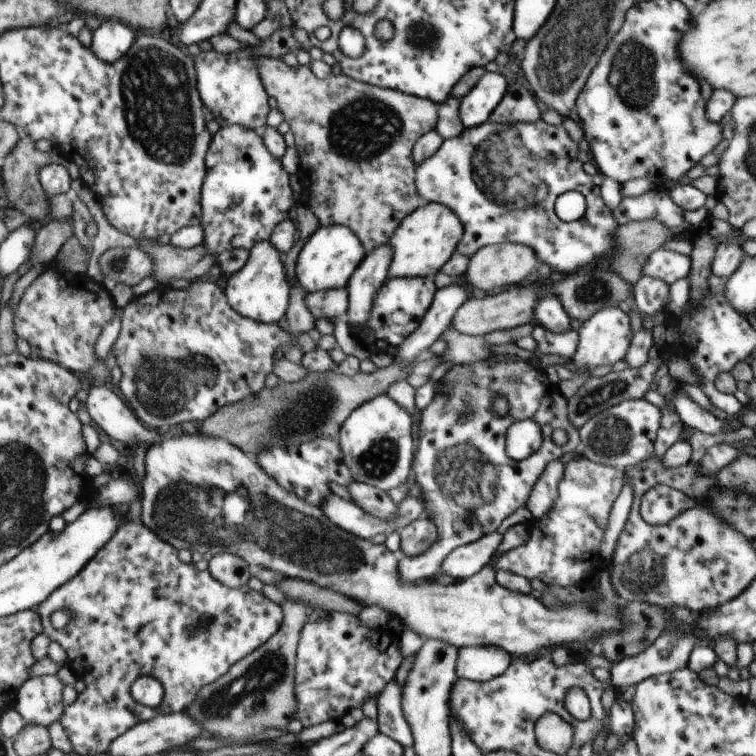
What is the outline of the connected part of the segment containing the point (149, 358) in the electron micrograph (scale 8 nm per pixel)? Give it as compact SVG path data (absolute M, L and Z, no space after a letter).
M204 278L195 283L189 283L188 286L182 289L158 285L144 296L134 296L123 309L121 333L119 334L119 338L117 338L117 342L113 344L112 350L117 366L122 372L122 379L120 380L119 386L123 398L127 400L128 404L131 404L131 408L135 410L136 416L139 416L139 420L148 429L171 431L172 429L177 429L181 424L185 424L185 422L199 425L206 419L210 419L210 417L215 415L221 408L227 405L237 404L247 397L258 395L259 392L265 389L265 378L267 378L269 374L274 373L276 363L275 352L277 352L277 350L281 350L281 352L286 354L290 348L293 348L293 344L295 344L295 348L299 348L299 350L307 353L317 349L319 340L321 340L321 334L316 328L309 330L307 333L303 332L301 336L295 336L289 327L283 329L276 323L262 323L261 321L255 321L242 316L237 310L234 310L230 306L225 290L221 290L210 278Z

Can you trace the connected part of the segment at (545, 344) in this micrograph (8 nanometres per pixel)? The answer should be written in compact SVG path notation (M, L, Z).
M535 325L530 336L535 340L535 350L533 350L533 357L527 361L529 364L534 365L535 368L539 367L537 360L539 355L555 355L562 356L563 358L572 358L575 353L578 336L576 331L549 332L541 326Z

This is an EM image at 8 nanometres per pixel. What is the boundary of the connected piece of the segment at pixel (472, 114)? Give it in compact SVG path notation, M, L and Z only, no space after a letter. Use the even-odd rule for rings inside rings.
M485 72L458 102L459 120L463 129L486 123L508 90L501 74Z

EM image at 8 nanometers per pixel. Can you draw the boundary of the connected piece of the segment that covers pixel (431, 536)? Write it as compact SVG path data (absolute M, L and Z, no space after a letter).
M424 514L409 522L407 526L399 528L397 534L400 538L400 550L398 553L405 556L423 555L431 544L437 542L437 526L433 520Z

